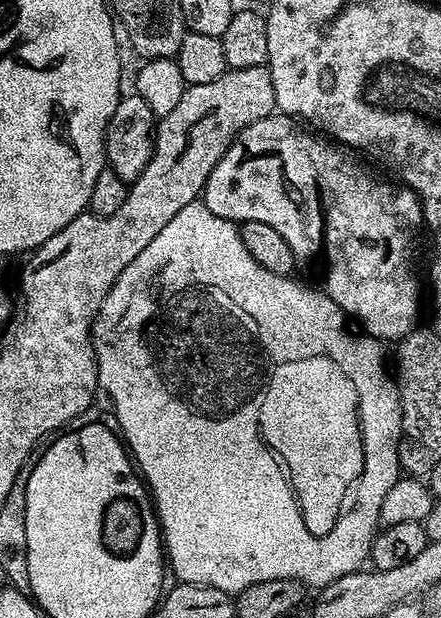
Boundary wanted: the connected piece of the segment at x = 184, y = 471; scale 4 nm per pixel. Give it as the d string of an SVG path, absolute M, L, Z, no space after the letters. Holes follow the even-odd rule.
M194 202L183 206L183 210L179 210L179 214L175 214L175 218L171 218L171 222L167 222L167 226L163 226L163 230L159 230L159 234L155 234L155 238L151 238L151 243L147 245L143 250L143 254L139 254L139 258L135 258L135 262L131 262L131 266L127 266L127 270L123 270L119 274L119 278L113 284L112 290L107 294L107 298L101 304L101 309L98 310L97 316L93 319L93 326L91 329L91 335L93 338L93 349L97 355L97 383L100 391L105 392L109 395L109 400L113 403L113 412L117 415L116 427L119 429L120 435L123 437L124 443L127 445L128 451L131 453L132 459L135 461L136 467L139 469L140 475L143 477L144 483L147 485L148 491L151 493L151 499L155 505L155 511L157 513L158 521L161 525L161 534L163 537L163 548L167 553L167 564L173 572L177 575L176 579L183 584L202 584L203 586L211 586L215 590L223 590L230 594L239 594L243 590L247 590L247 586L252 584L258 584L259 582L271 582L272 580L297 580L300 584L304 584L313 590L320 590L325 587L326 584L335 582L339 578L343 578L347 574L352 572L360 572L366 567L367 561L369 560L369 550L373 546L373 538L375 533L378 531L379 525L381 524L381 511L383 510L383 498L387 498L388 492L391 491L391 486L395 486L395 482L402 479L403 469L399 462L399 442L401 441L401 399L397 393L397 381L391 375L391 368L385 365L385 352L383 349L382 341L374 340L373 337L364 334L358 334L356 331L348 332L345 329L345 323L347 323L346 317L343 315L341 307L334 302L329 296L322 294L320 291L312 292L309 288L304 288L301 284L296 284L293 278L289 276L276 276L273 272L263 267L259 262L255 262L255 258L247 250L247 246L243 242L241 237L240 227L232 220L224 220L219 218L219 214L211 214L211 210L207 210L207 206L204 202ZM277 340L297 340L297 348L301 348L302 358L311 358L312 356L326 356L333 362L339 364L340 369L344 371L351 378L355 384L355 388L358 391L358 418L361 425L361 436L362 436L362 448L363 448L363 468L361 476L355 478L350 484L350 488L346 494L343 495L343 502L341 508L341 514L334 524L334 528L329 533L323 534L322 536L316 536L311 534L310 530L307 530L307 526L304 524L304 520L297 520L297 516L301 513L300 506L297 504L297 500L293 495L293 491L290 488L286 469L283 467L281 460L278 459L273 452L270 451L268 445L262 440L261 432L258 428L258 418L260 410L258 405L255 403L255 398L249 395L252 392L255 397L256 392L253 391L253 380L257 380L257 376L262 379L266 379L266 372L253 372L253 368L249 368L249 364L253 364L253 356L257 356L257 364L266 364L270 369L272 365L269 360L277 360Z

